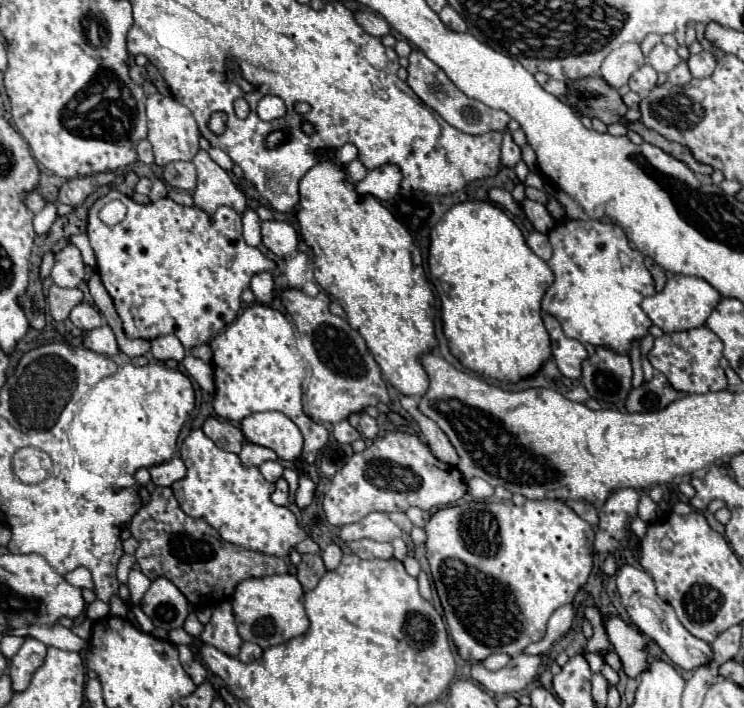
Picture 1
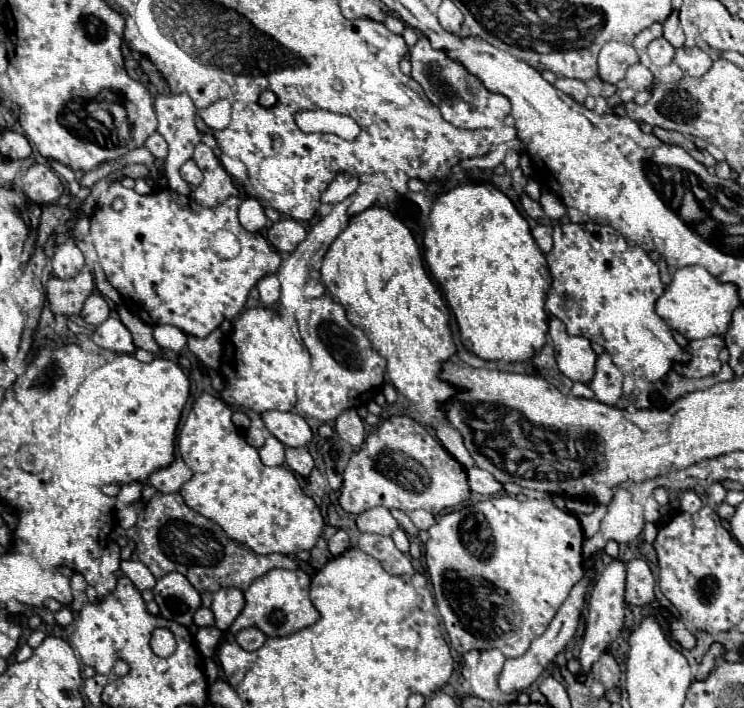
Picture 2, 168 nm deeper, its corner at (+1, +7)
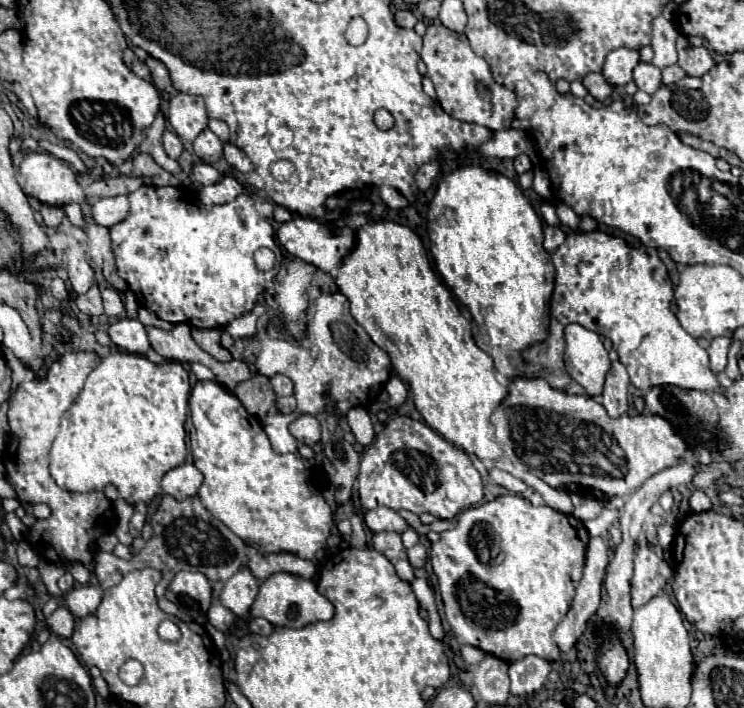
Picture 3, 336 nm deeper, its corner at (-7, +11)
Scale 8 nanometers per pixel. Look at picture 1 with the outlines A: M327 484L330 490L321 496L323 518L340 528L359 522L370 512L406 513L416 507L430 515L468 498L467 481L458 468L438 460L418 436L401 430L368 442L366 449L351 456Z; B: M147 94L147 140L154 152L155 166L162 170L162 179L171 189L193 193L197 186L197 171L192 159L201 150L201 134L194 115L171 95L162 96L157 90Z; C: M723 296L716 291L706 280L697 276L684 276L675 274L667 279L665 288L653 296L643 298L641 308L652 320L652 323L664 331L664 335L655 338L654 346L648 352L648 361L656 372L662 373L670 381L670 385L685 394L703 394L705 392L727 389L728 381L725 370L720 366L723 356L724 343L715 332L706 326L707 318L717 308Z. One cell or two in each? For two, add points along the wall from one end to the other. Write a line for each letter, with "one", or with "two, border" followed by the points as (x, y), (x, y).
A: one
B: two, border (191, 161), (172, 161), (161, 169)
C: two, border (705, 325), (684, 330), (664, 333)

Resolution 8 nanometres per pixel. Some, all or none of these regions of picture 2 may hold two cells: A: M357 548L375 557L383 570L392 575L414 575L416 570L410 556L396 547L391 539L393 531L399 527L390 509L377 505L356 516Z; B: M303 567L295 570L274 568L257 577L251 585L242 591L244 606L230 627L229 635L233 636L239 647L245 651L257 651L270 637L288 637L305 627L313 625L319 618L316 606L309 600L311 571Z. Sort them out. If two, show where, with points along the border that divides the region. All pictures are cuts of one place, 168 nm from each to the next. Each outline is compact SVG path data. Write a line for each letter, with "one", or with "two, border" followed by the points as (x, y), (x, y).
A: two, border (358, 533), (365, 531), (390, 536)
B: two, border (232, 635), (241, 628), (253, 626), (258, 628), (267, 637)

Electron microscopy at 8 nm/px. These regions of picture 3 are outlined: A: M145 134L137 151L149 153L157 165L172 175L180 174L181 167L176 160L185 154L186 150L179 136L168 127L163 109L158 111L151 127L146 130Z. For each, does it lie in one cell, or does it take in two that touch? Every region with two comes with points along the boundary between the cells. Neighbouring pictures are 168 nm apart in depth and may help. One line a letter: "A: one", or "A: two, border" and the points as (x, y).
A: two, border (167, 125), (161, 142), (164, 150), (175, 160)

